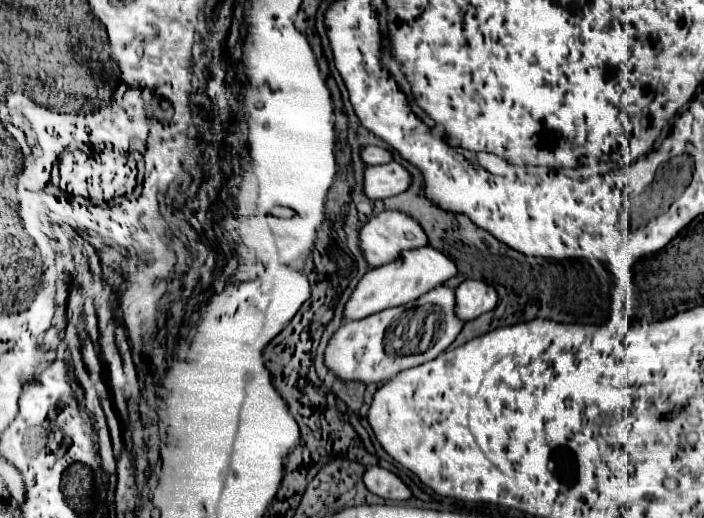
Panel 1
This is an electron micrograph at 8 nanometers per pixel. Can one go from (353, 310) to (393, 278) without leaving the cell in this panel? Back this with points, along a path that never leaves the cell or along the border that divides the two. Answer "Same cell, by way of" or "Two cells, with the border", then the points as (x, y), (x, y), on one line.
Same cell, by way of (359, 298)

